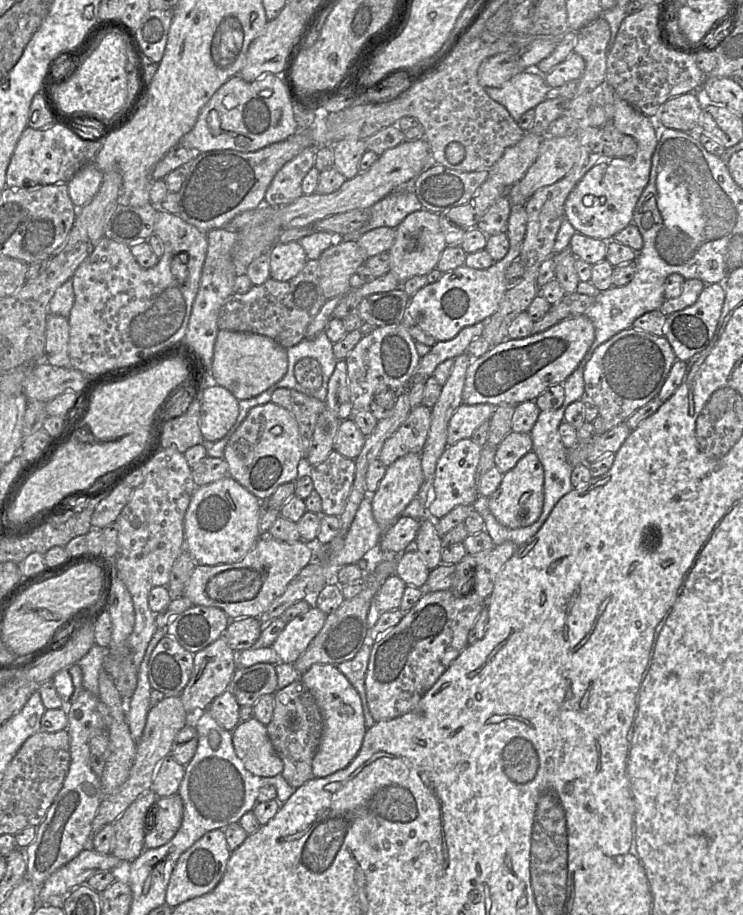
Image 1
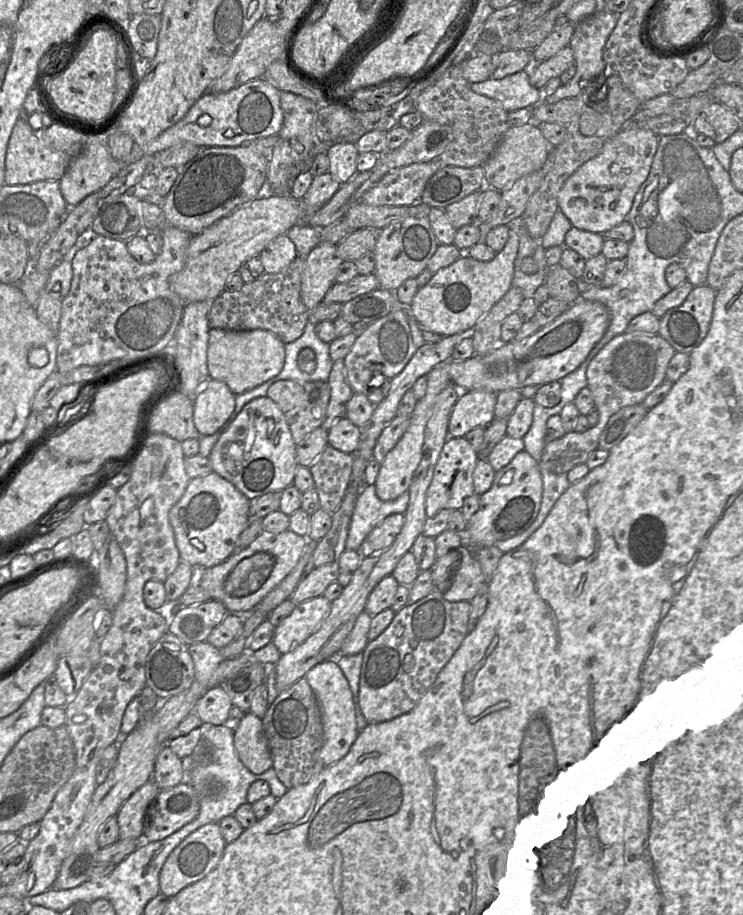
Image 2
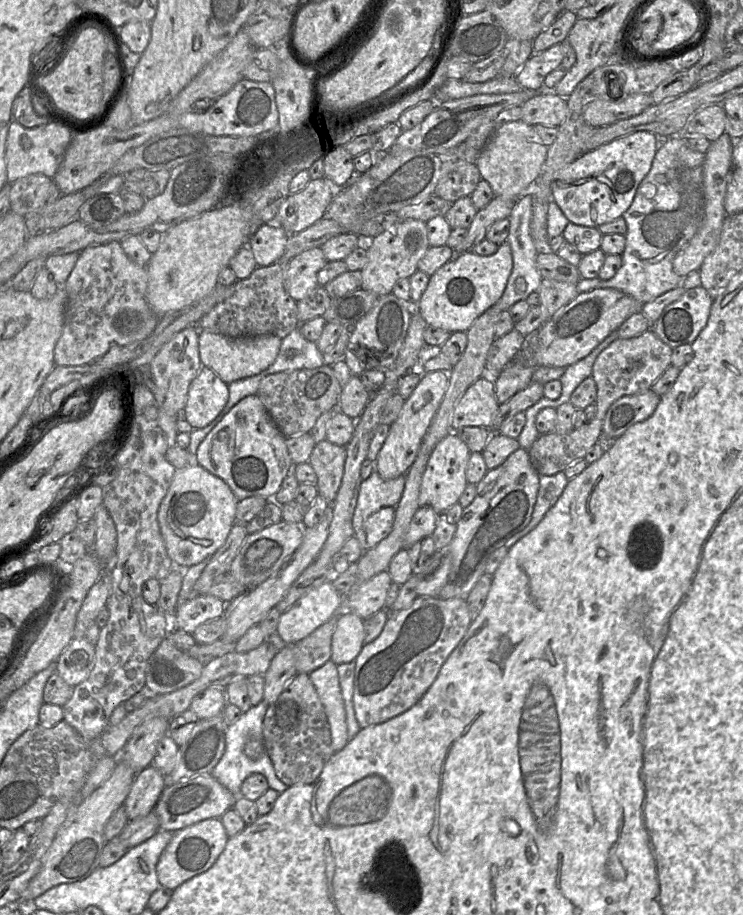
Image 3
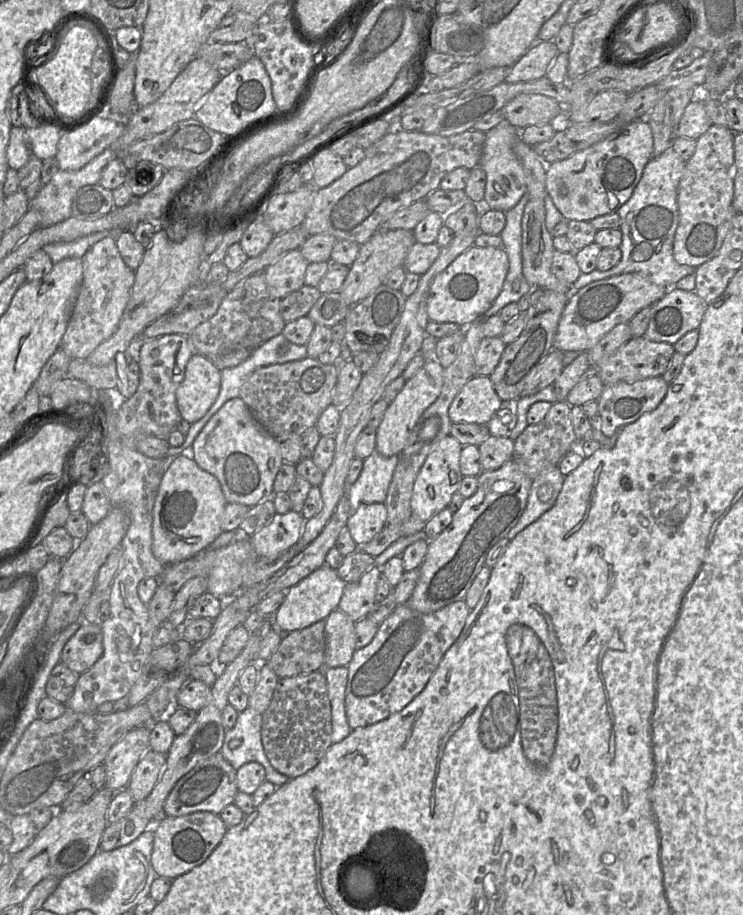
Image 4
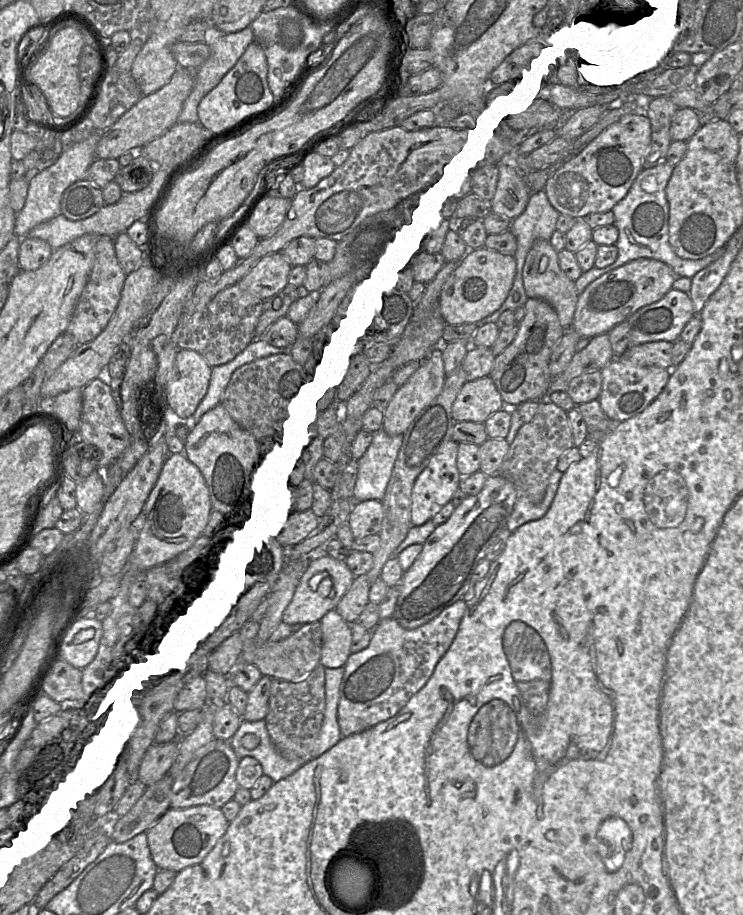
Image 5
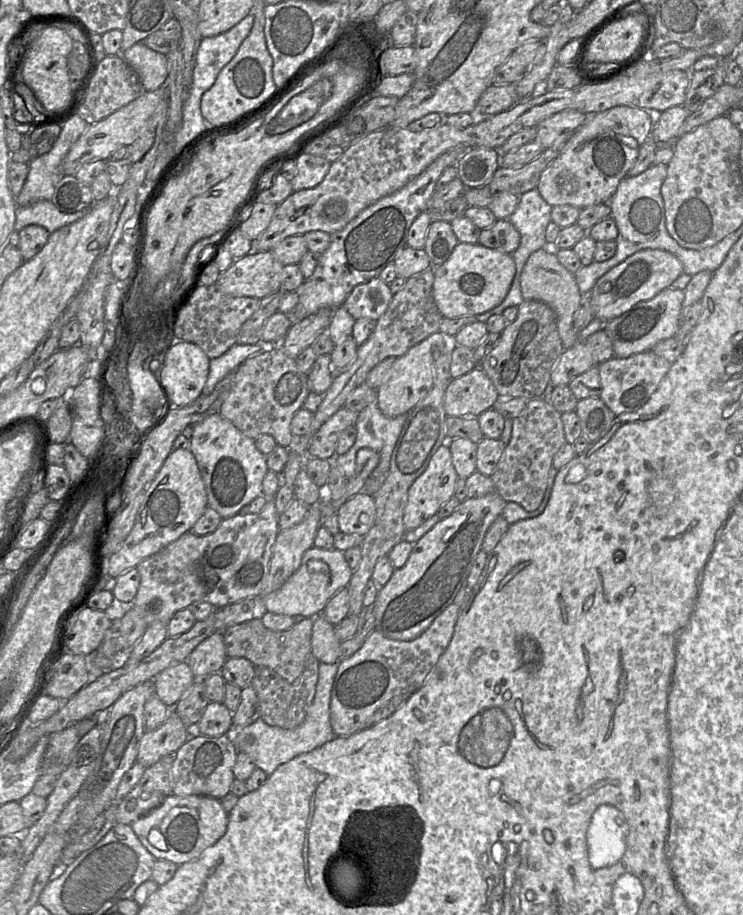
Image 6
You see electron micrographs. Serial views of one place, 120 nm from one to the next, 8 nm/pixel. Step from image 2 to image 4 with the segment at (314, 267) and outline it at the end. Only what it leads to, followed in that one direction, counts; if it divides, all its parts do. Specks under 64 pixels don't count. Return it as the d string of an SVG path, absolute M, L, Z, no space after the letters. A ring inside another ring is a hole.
M299 249L287 252L263 271L269 292L277 298L283 298L300 289L305 285L308 265Z

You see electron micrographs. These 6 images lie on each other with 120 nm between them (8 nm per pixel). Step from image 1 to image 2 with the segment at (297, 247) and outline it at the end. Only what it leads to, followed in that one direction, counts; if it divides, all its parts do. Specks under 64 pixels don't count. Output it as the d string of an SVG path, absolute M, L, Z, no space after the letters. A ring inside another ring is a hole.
M286 234L274 238L259 255L265 273L269 274L279 273L296 257L295 244Z

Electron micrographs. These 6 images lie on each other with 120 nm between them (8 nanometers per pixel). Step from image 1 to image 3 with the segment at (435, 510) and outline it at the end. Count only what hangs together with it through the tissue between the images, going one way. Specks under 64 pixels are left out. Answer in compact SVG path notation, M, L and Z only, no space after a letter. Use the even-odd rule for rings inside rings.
M455 432L449 433L435 446L422 476L419 493L420 507L431 507L441 514L458 503L468 483L466 468L470 455L469 448Z

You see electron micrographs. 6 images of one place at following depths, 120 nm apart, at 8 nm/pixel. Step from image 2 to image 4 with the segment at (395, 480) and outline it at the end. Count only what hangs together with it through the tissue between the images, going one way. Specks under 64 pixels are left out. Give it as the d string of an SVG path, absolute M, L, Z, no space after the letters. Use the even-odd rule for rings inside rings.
M426 333L420 349L420 355L424 359L423 366L405 382L400 393L389 403L382 422L376 429L376 451L385 457L400 454L421 415L441 392L444 368L440 365L436 355L436 341L435 337Z

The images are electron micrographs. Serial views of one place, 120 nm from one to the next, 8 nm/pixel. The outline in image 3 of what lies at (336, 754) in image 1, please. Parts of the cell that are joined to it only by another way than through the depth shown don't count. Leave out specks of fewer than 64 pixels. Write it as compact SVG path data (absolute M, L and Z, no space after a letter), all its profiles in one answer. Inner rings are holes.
M328 660L308 673L323 705L331 736L331 748L341 750L348 742L344 702L341 695L337 665Z

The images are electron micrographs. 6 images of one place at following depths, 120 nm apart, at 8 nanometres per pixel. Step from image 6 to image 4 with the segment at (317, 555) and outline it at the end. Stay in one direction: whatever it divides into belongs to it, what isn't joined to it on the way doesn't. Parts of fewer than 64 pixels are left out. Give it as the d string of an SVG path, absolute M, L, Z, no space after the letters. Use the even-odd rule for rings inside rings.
M323 565L286 591L284 601L273 615L274 625L291 632L325 620L331 612L338 609L345 585L335 569Z

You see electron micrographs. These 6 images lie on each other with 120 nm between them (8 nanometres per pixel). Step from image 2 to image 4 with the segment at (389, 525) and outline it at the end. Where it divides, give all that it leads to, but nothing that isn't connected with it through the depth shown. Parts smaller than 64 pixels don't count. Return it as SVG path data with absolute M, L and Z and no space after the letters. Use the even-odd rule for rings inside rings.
M383 503L361 504L347 521L346 527L357 545L369 542L387 524Z

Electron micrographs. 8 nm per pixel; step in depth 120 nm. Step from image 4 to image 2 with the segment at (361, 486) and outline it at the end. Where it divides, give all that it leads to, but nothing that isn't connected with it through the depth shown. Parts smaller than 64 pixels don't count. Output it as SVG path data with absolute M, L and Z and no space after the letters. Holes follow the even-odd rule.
M364 485L357 497L352 518L349 525L346 540L346 549L359 551L359 548L366 536L379 525L388 515L399 513L404 514L409 502L409 492L405 491L402 495L392 501L382 501L376 494L375 485Z

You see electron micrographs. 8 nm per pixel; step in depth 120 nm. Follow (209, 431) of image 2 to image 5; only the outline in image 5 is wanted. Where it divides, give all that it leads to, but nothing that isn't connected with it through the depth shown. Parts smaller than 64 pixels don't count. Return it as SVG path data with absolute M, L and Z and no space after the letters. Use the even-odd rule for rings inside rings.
M181 349L177 353L173 378L165 393L168 407L180 420L191 420L208 391L212 368L193 350Z

